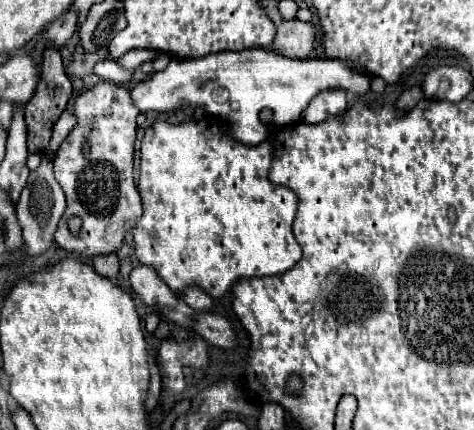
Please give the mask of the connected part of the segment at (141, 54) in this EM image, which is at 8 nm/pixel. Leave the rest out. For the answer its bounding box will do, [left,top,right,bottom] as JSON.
[115,49,157,69]

